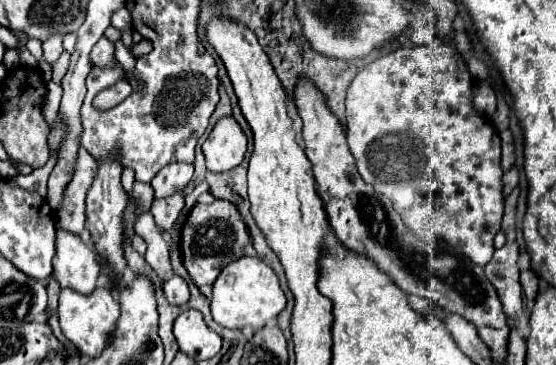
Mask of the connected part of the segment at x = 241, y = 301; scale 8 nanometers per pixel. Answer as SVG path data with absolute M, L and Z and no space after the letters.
M241 257L213 283L213 295L211 295L211 315L213 319L229 329L243 329L245 325L251 325L255 331L261 329L269 319L277 317L285 309L285 293L279 287L279 279L275 271L263 263L259 257Z

